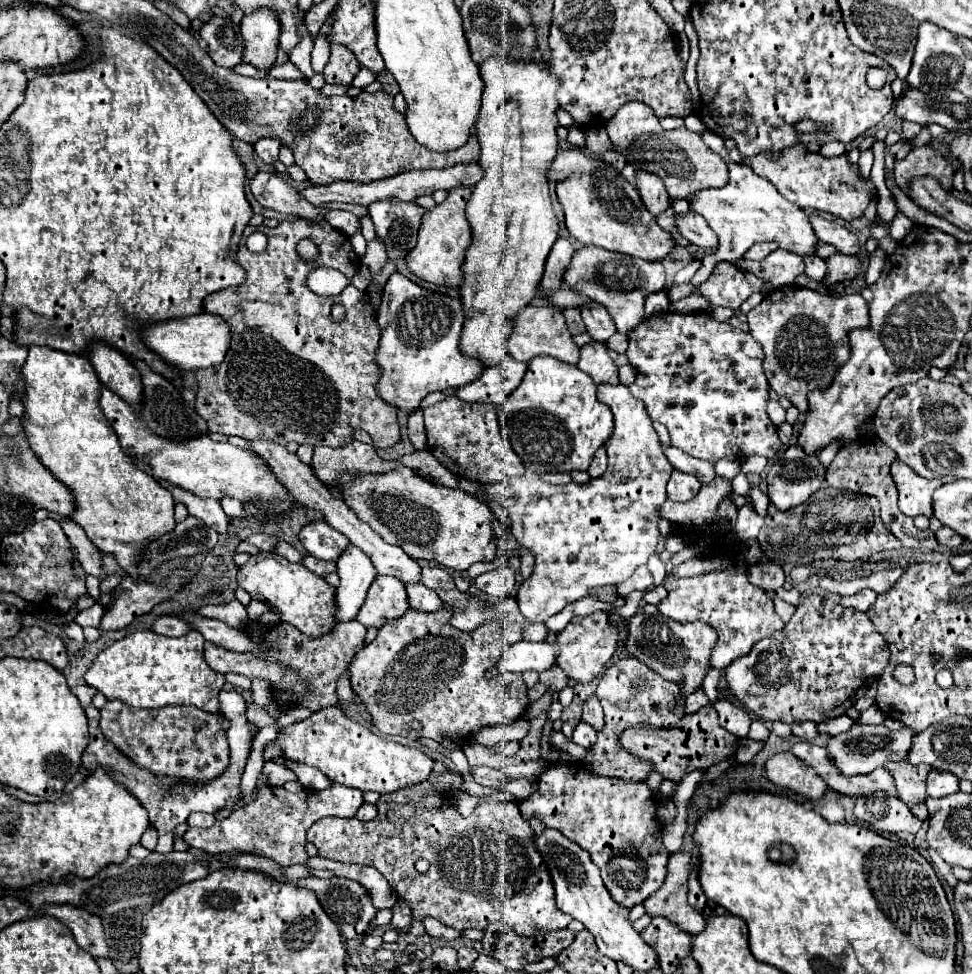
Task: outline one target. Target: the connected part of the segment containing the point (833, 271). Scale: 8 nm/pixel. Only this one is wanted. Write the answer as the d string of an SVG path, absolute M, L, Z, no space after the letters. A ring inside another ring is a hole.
M835 253L831 255L827 261L829 265L829 281L825 281L825 285L831 283L843 283L845 279L855 279L859 273L859 257L857 255L843 255L843 253Z

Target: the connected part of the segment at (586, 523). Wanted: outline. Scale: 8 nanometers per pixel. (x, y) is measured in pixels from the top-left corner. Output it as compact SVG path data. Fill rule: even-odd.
M625 385L599 387L597 397L605 403L615 417L615 429L607 441L609 467L599 479L591 479L585 485L567 483L563 487L543 483L537 475L525 475L517 479L505 479L501 483L487 483L483 489L497 499L513 521L513 537L519 545L525 545L535 557L533 575L519 585L517 603L523 617L529 623L545 623L549 617L563 611L569 603L587 595L589 589L617 585L627 581L639 565L645 565L649 555L655 553L661 521L661 505L667 499L665 485L673 473L673 465L663 453L659 437L653 429L651 417L645 413L645 405L635 399Z

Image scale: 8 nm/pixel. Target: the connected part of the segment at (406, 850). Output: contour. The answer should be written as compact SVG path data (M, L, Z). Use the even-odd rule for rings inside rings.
M437 761L435 767L433 767L431 777L429 777L425 783L419 783L419 785L415 785L415 787L405 787L405 789L401 789L401 791L383 795L383 797L379 799L379 803L377 803L377 811L379 811L379 813L377 813L377 817L375 817L373 821L363 823L363 821L359 821L357 817L351 817L351 819L323 817L323 819L315 821L315 823L311 825L311 829L307 831L307 841L311 841L311 843L319 849L319 855L325 857L325 859L335 859L335 861L343 861L343 863L359 863L359 865L375 867L375 869L389 881L389 885L395 889L397 897L409 901L415 919L423 919L423 917L431 915L431 917L439 919L443 925L457 929L459 933L463 933L463 931L467 931L467 929L483 929L485 925L489 925L489 923L493 923L493 921L501 921L501 923L509 925L517 935L523 935L523 937L533 937L533 935L537 935L537 933L565 929L565 927L571 923L571 917L565 915L565 913L555 905L555 891L553 891L551 875L549 875L549 871L547 871L547 867L545 867L545 863L543 863L539 851L535 849L535 843L533 843L533 835L535 835L535 833L533 833L533 829L529 827L529 823L521 817L519 805L517 805L517 803L481 803L481 805L475 807L475 811L473 811L469 817L463 817L463 815L459 815L459 811L457 811L447 799L437 801L437 797L431 793L431 779L435 779L437 775L441 775L441 773L445 773L445 771L447 771L447 767ZM419 859L427 859L427 861L431 863L431 867L429 867L427 873L421 873L421 875L417 873L415 863L417 863Z

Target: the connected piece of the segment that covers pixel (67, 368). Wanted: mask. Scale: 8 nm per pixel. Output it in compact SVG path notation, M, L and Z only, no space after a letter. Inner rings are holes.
M31 345L31 347L29 347L29 357L27 357L27 361L23 363L23 367L21 367L21 377L23 377L23 381L25 381L25 395L23 395L25 413L23 413L23 417L21 417L21 425L23 425L25 437L27 437L29 445L31 445L31 449L35 451L35 455L41 459L41 463L43 463L57 479L61 479L61 481L73 491L73 495L77 495L77 511L73 511L71 519L73 519L75 523L79 523L79 525L85 529L87 537L95 543L95 547L97 547L101 553L111 553L111 555L115 555L117 563L119 563L133 579L137 579L137 575L133 575L133 563L137 561L137 547L141 547L141 543L145 543L145 539L157 539L159 533L171 531L171 529L175 527L175 519L173 519L173 497L171 497L171 493L169 493L167 489L163 489L151 475L147 475L147 473L143 473L141 469L137 469L135 463L131 461L131 457L129 457L129 455L123 451L123 447L119 445L119 439L117 439L113 427L109 425L109 421L105 419L105 415L103 415L101 409L99 409L99 389L101 389L101 381L97 379L97 375L95 375L95 371L93 371L93 365L91 365L89 357L85 357L83 353L55 351L55 349L47 347L47 345L43 345L43 347Z

